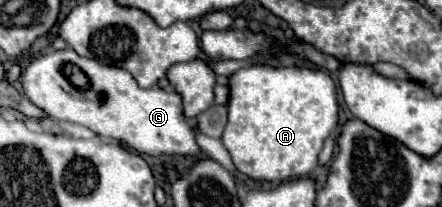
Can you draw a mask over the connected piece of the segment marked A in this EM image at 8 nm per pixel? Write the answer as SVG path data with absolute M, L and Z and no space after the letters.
M252 64L234 72L228 86L228 124L222 142L236 170L270 182L308 176L318 166L324 140L338 126L338 98L330 74L314 68Z

